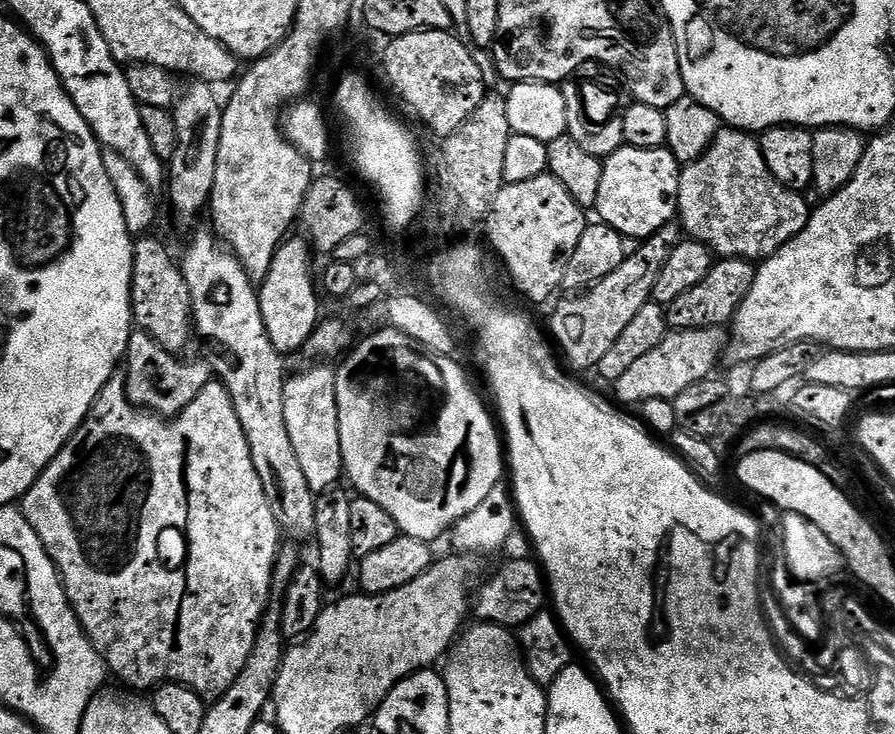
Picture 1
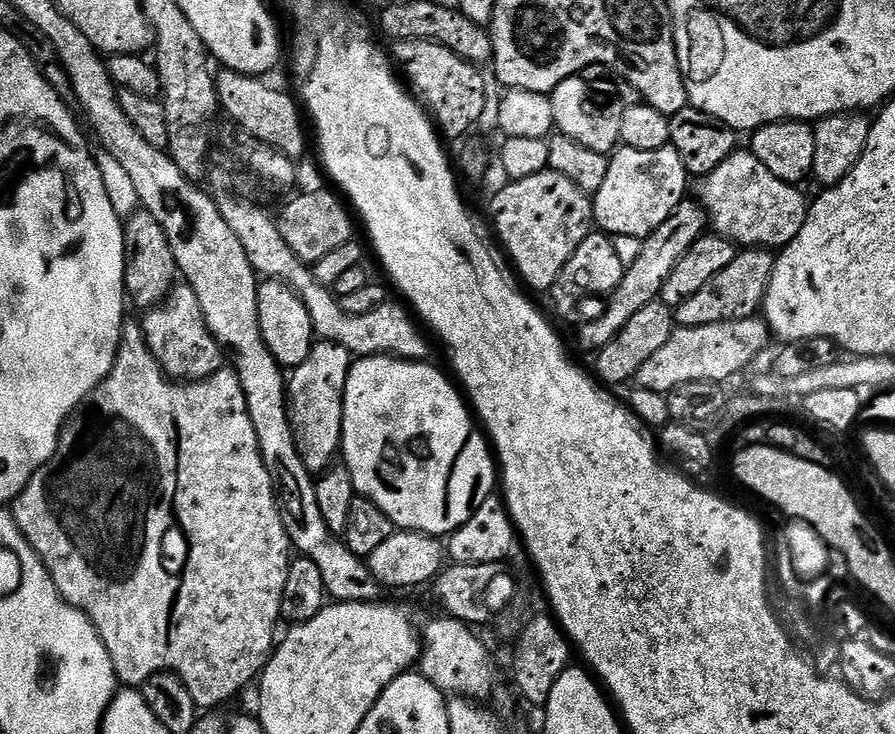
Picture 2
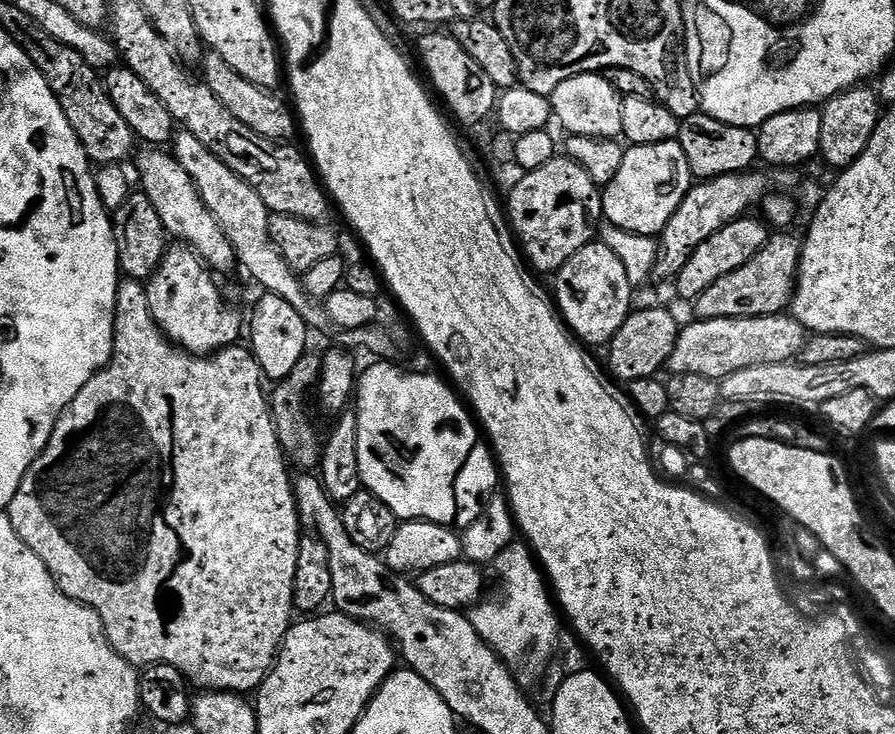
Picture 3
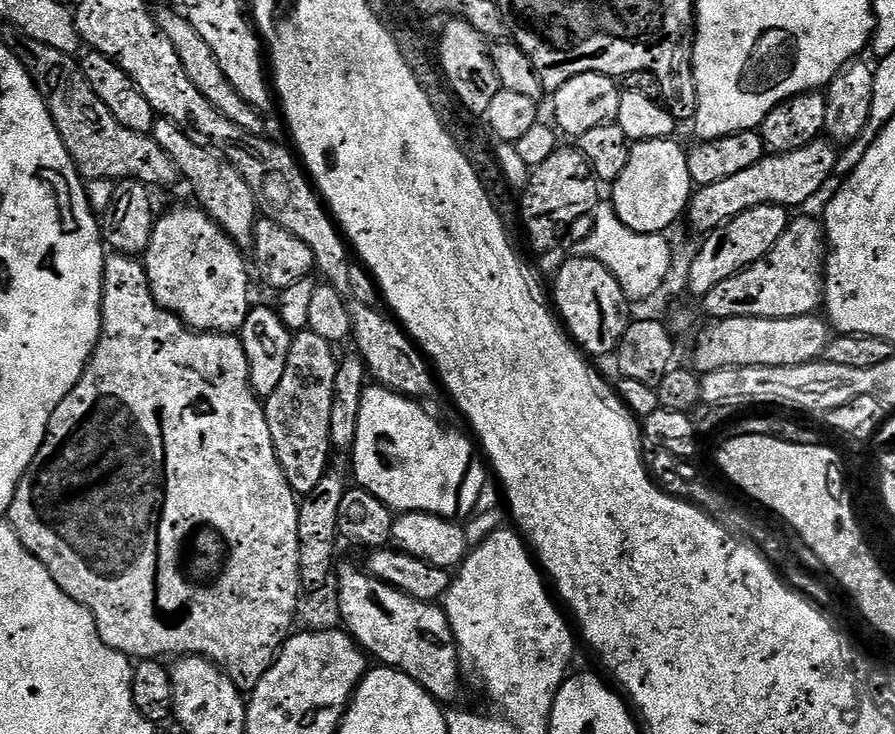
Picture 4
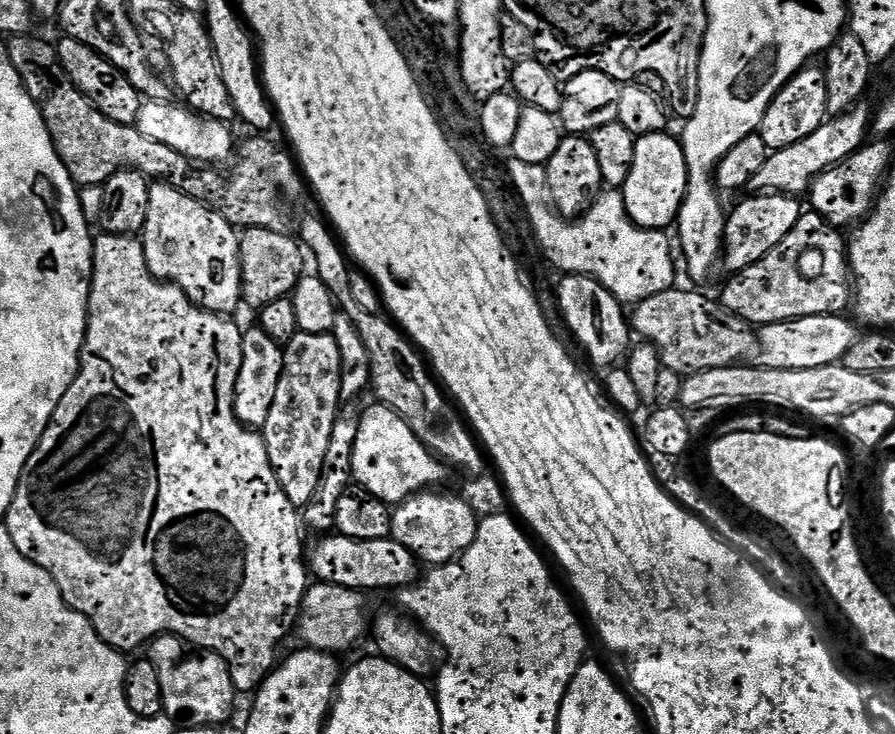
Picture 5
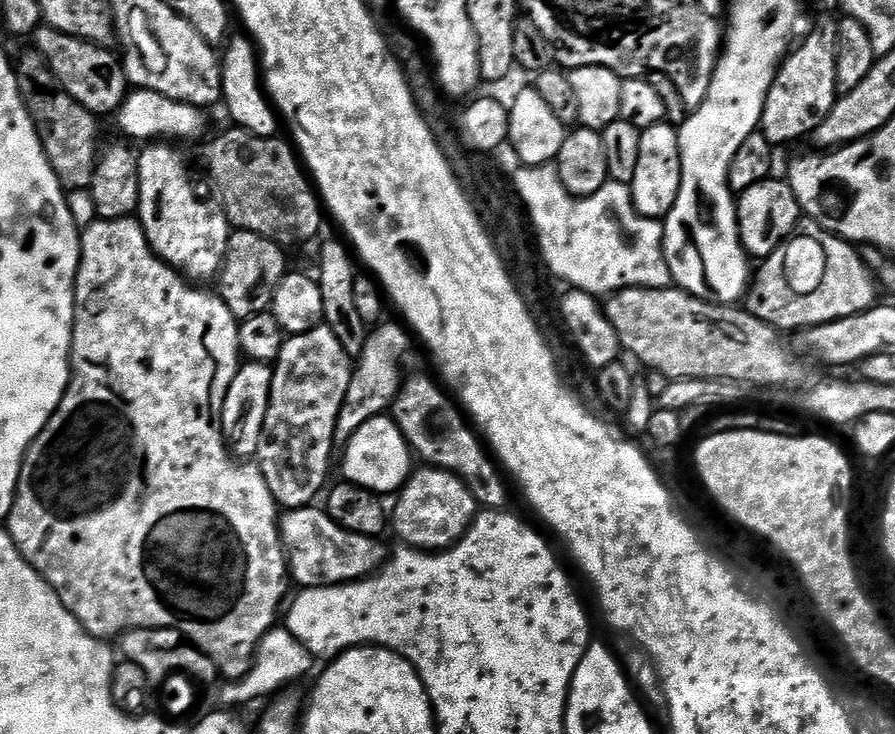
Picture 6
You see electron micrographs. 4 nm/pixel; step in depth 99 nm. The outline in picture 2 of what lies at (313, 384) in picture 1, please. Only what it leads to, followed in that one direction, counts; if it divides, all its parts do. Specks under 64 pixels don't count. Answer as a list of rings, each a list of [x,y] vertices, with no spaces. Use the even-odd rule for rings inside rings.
[[[319,341],[312,347],[306,362],[293,369],[286,386],[286,398],[289,410],[289,420],[292,424],[296,449],[308,472],[319,474],[335,461],[335,454],[341,449],[344,430],[344,394],[345,382],[352,365],[352,355],[344,346],[328,341]]]

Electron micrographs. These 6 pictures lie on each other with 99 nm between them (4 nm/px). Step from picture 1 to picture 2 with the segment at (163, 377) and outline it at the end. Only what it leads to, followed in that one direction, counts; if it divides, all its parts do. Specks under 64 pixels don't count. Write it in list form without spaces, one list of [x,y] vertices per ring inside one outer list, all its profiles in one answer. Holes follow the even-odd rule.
[[[186,282],[177,283],[168,291],[165,300],[154,308],[147,309],[143,313],[144,321],[138,324],[141,332],[144,333],[144,341],[150,350],[150,354],[156,360],[161,372],[169,378],[183,378],[185,381],[204,380],[219,372],[222,367],[220,355],[222,349],[220,343],[210,334],[206,326],[206,318],[202,314],[202,306],[198,302],[198,294]]]

